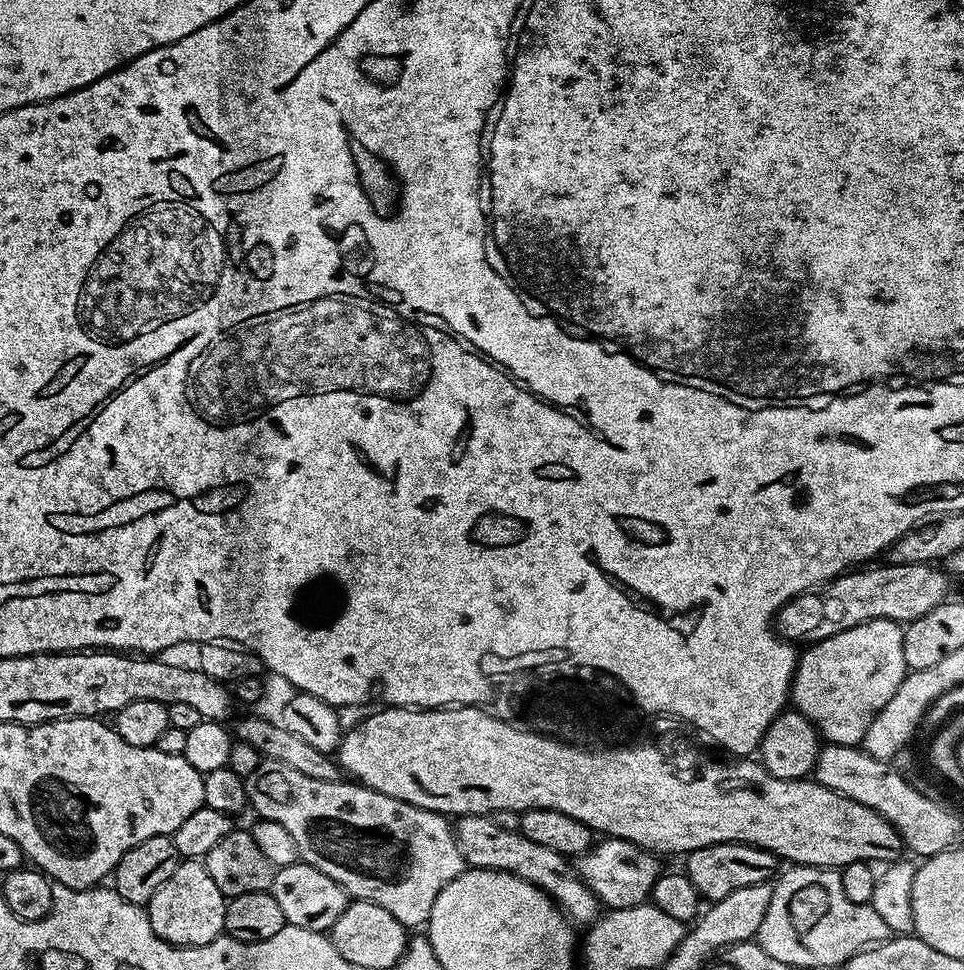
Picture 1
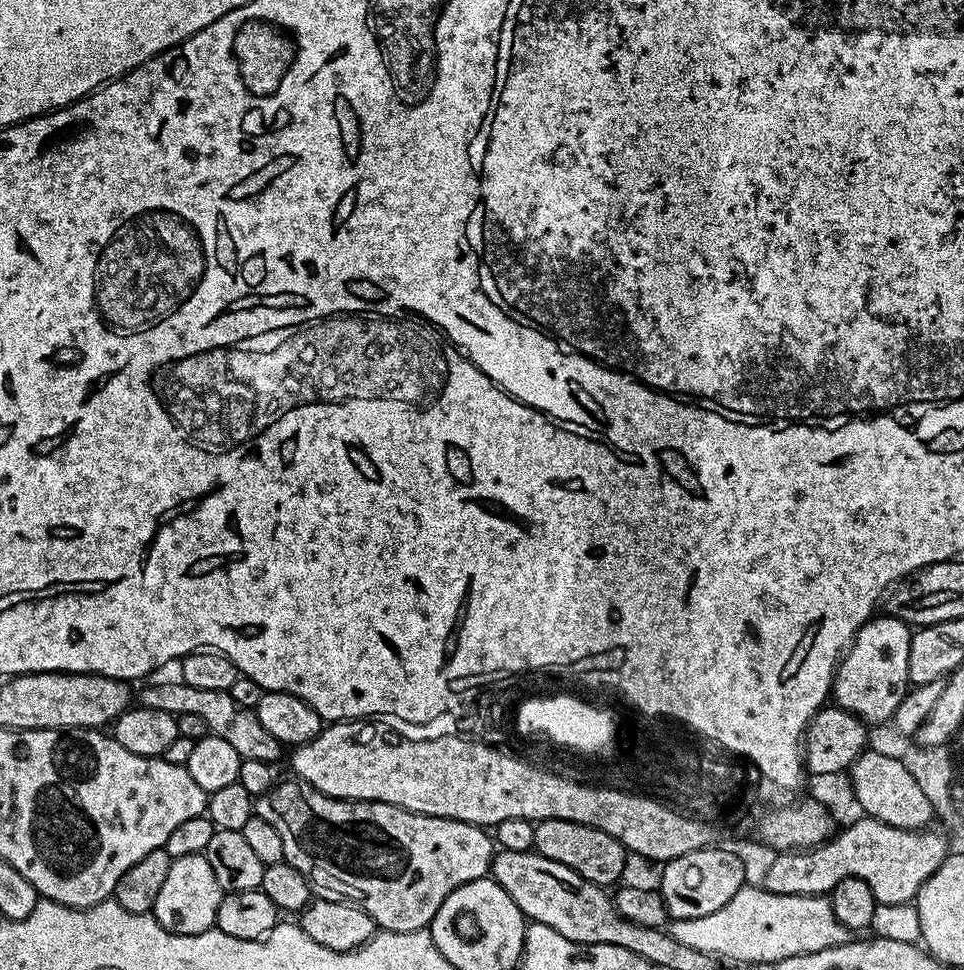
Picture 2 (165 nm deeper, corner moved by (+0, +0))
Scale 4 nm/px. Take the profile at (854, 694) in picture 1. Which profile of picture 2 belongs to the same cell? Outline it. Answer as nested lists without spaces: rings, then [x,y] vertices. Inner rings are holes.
[[[880,615],[860,627],[851,648],[843,653],[832,677],[831,695],[834,700],[836,696],[835,703],[853,716],[860,717],[869,726],[884,724],[887,720],[889,723],[905,694],[910,691],[906,666],[910,662],[913,629],[897,616]]]

